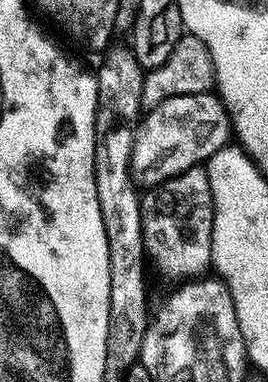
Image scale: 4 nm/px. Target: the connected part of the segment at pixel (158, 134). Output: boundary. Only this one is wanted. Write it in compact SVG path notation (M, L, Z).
M207 91L170 96L145 114L146 119L139 122L134 134L134 140L144 149L132 153L130 161L133 178L141 188L154 189L178 173L207 162L218 149L229 144L231 114L226 113L223 103L212 94Z

